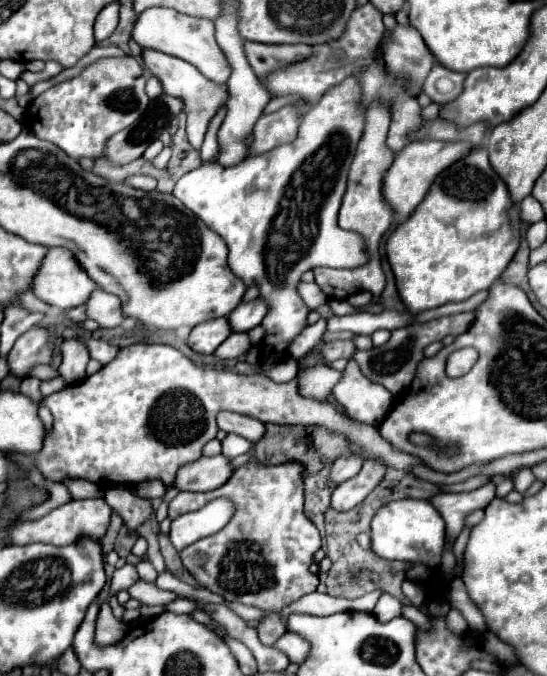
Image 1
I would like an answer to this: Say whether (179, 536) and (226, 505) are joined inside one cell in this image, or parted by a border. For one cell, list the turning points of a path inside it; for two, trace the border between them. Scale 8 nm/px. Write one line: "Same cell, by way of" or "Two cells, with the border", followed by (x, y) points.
Same cell, by way of (202, 520)

